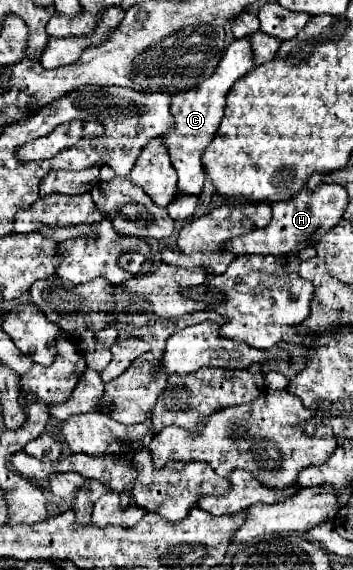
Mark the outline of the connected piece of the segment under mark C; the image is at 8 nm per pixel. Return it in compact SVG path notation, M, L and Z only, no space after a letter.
M248 37L236 39L228 51L224 53L216 73L200 83L196 89L184 91L184 93L174 93L170 101L170 113L174 117L174 127L168 129L168 133L162 135L164 145L168 147L172 165L178 173L178 189L176 195L202 195L202 185L204 185L204 165L202 165L202 153L210 145L212 137L216 135L216 129L220 125L220 119L224 115L224 105L226 105L226 93L230 87L244 77L248 71L252 71L254 61L252 61L252 51L250 51L250 41Z

